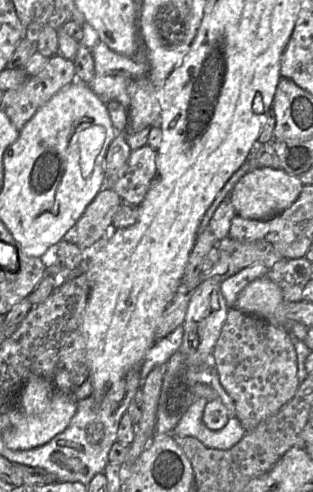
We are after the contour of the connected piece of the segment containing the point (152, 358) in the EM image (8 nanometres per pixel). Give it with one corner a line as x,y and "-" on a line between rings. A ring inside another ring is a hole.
183,325
177,327
166,337
156,341
148,350
141,365
138,367
140,385
142,386
148,373
158,366
164,366
169,358
179,350
184,334

